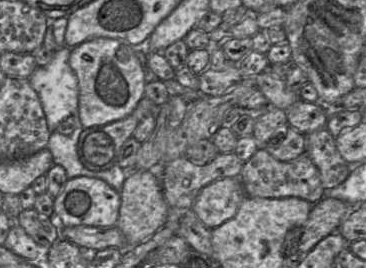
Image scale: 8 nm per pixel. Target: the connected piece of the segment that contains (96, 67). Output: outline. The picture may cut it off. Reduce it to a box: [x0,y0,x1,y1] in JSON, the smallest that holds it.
[69,37,146,128]

